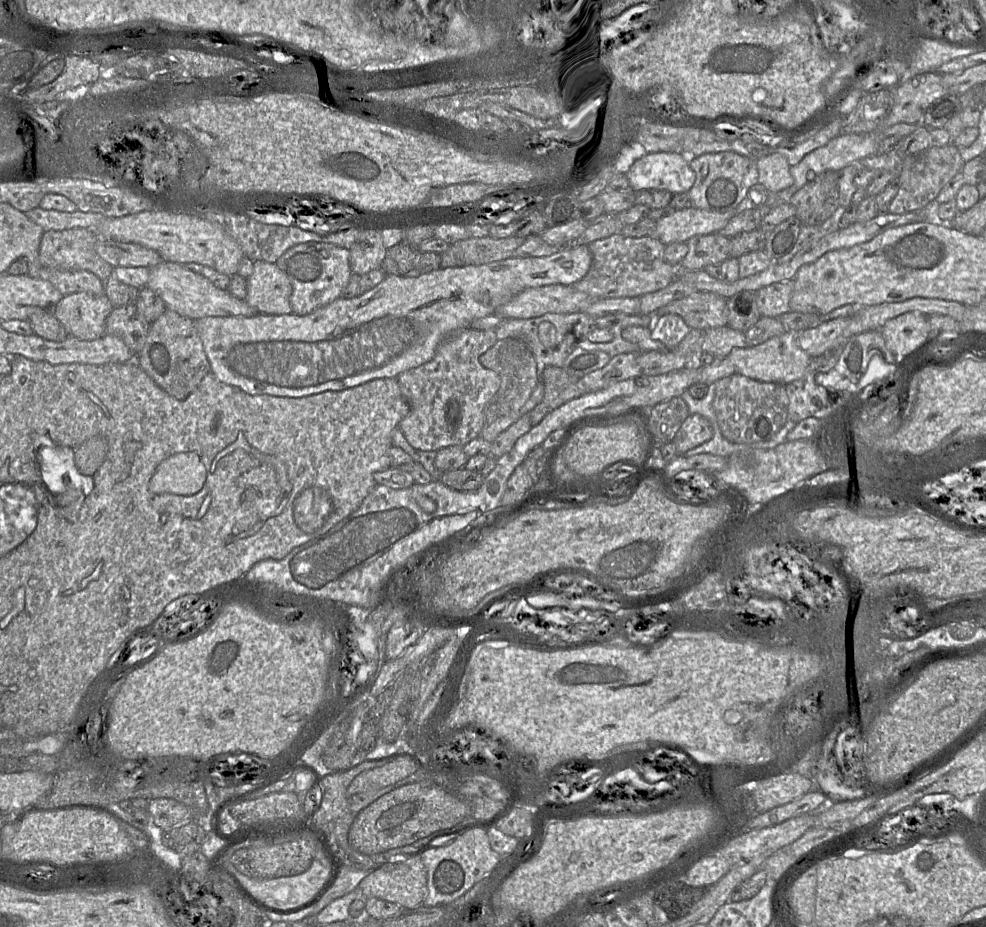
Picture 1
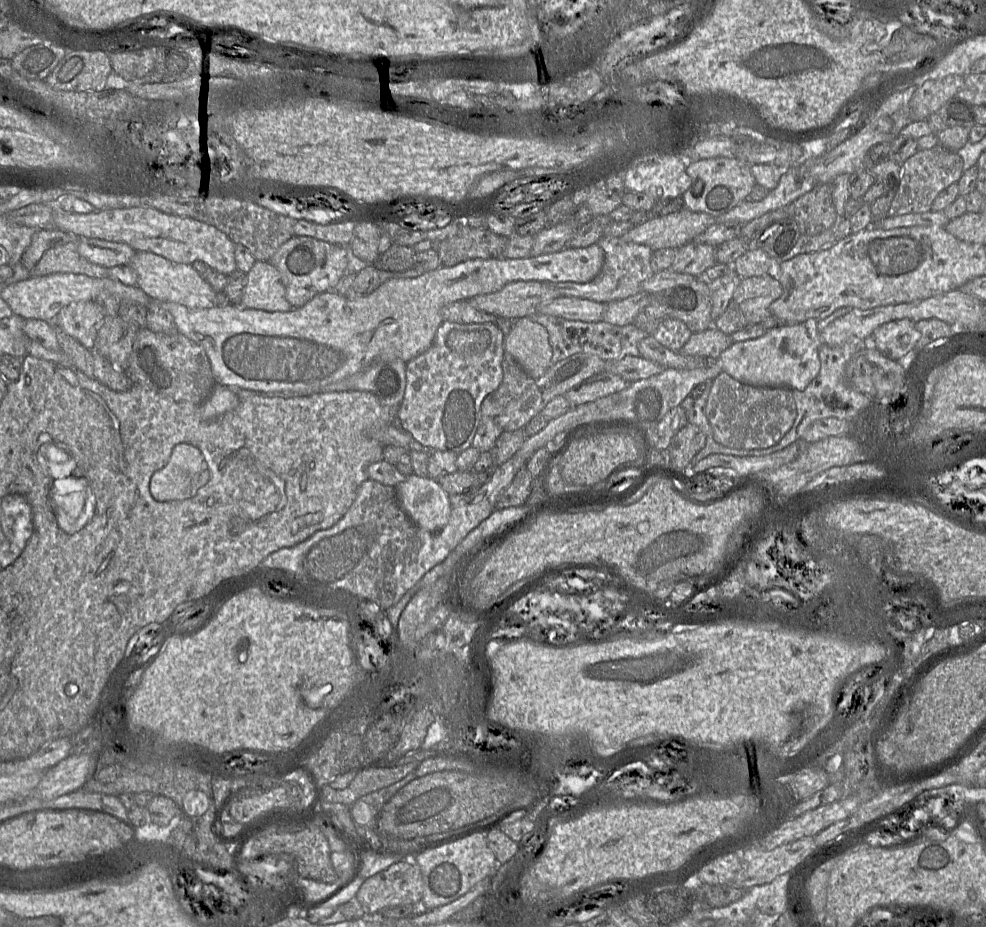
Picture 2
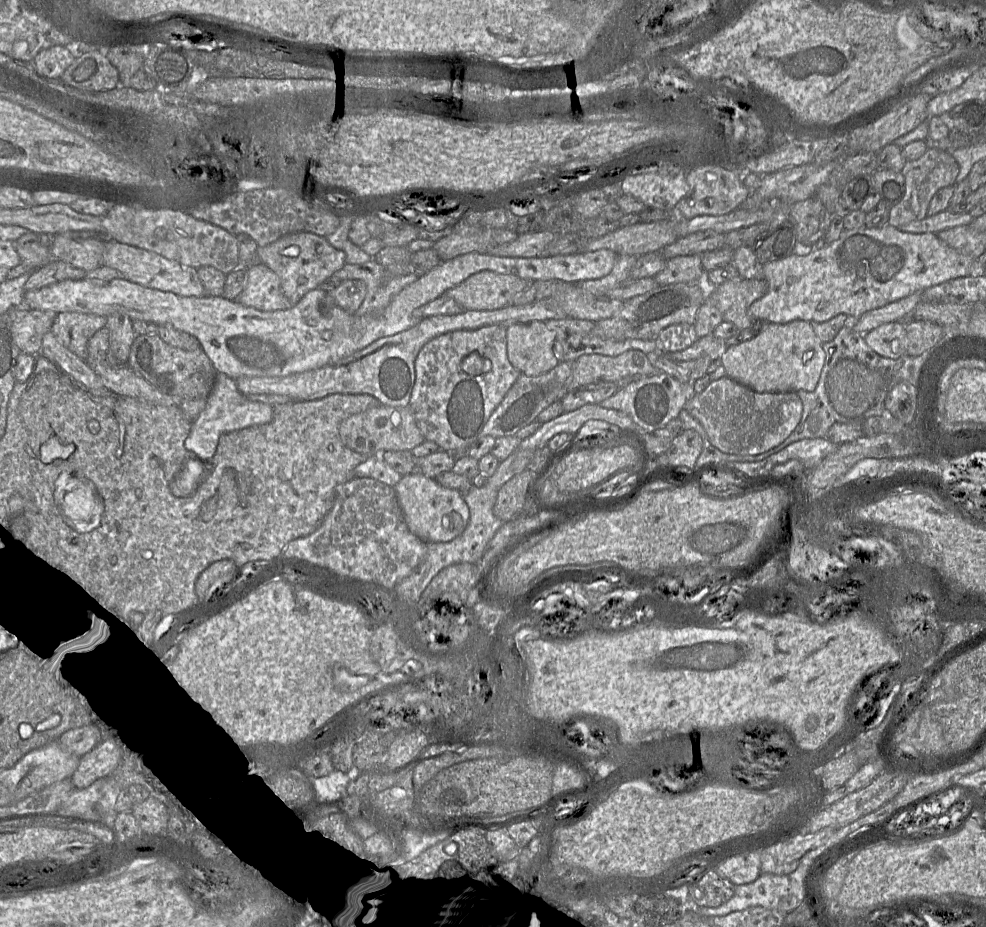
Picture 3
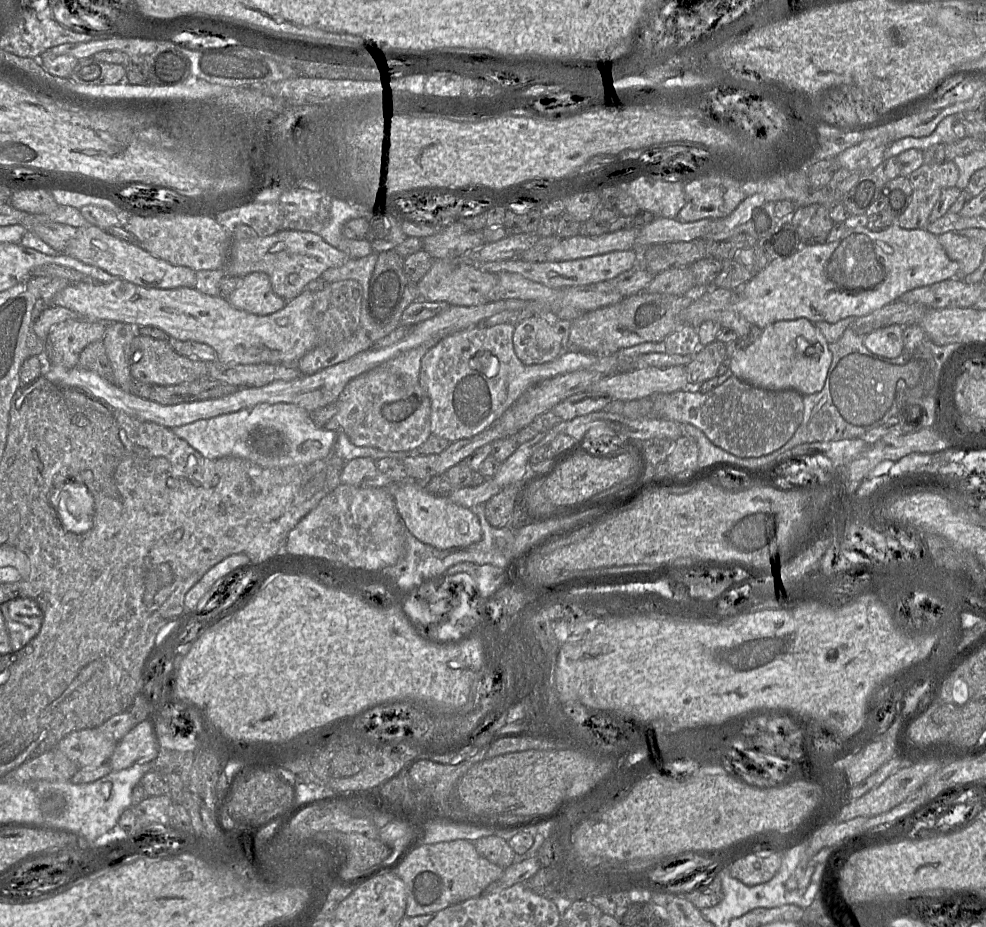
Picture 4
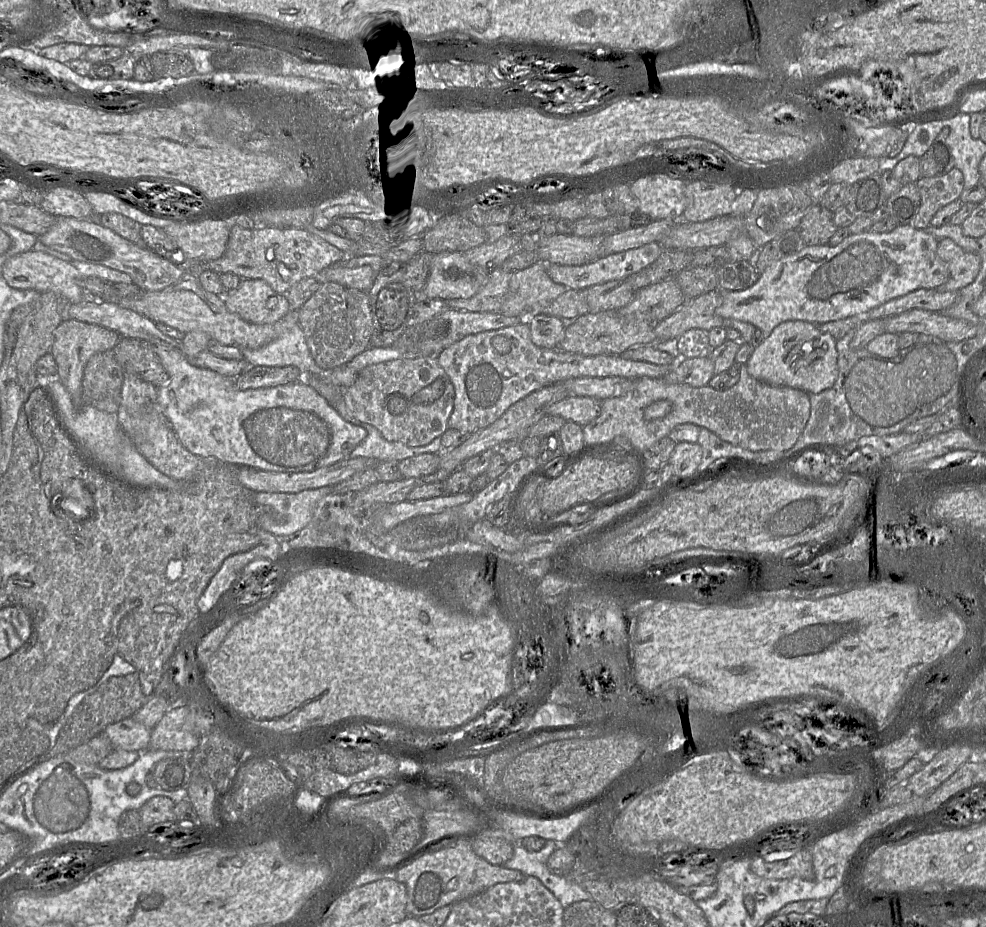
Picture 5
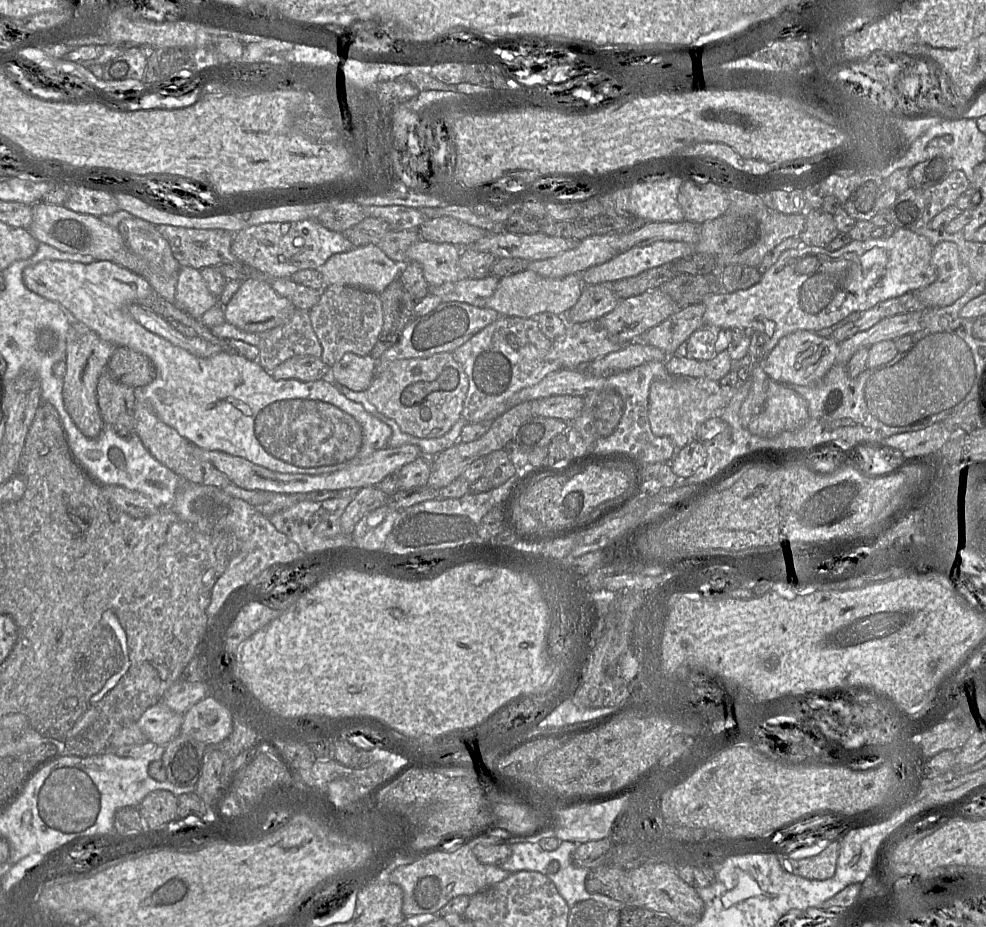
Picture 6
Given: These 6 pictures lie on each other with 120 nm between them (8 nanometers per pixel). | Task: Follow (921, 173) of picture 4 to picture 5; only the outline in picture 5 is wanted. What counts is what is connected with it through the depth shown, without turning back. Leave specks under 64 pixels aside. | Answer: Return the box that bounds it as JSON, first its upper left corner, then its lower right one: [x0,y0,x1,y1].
[912,167,964,230]

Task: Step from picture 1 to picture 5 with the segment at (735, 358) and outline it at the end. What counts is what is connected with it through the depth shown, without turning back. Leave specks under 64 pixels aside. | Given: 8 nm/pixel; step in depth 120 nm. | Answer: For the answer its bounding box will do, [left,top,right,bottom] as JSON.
[746,321,838,394]

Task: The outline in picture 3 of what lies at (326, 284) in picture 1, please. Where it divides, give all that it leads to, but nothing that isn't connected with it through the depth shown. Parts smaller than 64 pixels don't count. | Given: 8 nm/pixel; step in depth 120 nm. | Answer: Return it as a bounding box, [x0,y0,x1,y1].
[253,232,346,305]

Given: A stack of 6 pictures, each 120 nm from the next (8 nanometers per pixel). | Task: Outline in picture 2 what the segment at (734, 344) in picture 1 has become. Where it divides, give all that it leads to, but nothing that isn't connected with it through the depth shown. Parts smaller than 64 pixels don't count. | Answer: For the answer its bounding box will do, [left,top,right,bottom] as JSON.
[680,326,733,359]

